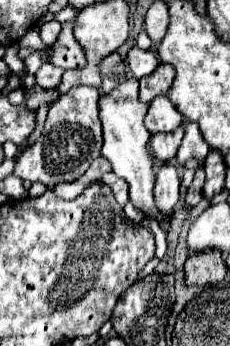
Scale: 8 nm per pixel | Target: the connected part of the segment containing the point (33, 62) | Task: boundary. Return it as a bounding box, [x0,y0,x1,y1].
[24,51,44,75]

